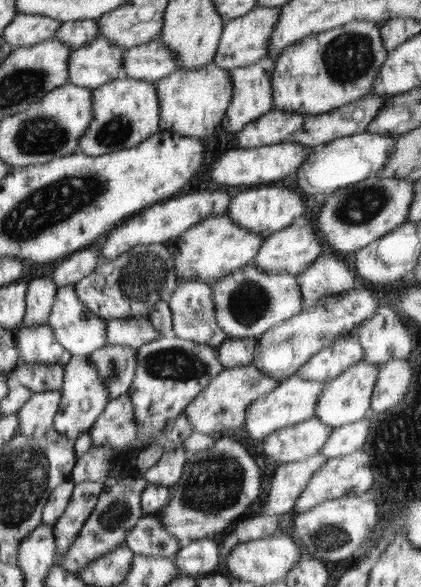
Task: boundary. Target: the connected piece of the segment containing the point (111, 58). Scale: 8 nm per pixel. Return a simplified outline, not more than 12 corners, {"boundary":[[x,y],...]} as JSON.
{"boundary":[[98,35],[73,48],[68,84],[91,89],[125,77],[126,49]]}

